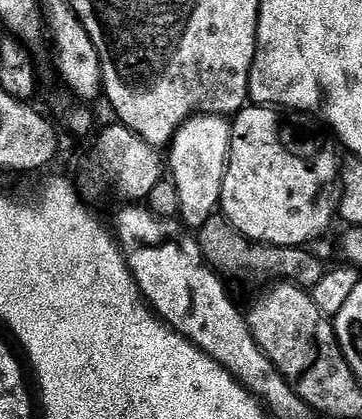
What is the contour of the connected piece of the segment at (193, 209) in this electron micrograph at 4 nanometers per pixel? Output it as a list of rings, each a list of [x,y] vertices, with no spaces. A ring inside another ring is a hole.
[[[196,114],[186,124],[179,127],[175,137],[169,143],[171,150],[171,162],[169,158],[169,170],[173,175],[173,181],[179,197],[179,213],[182,225],[187,228],[204,226],[211,218],[216,217],[221,203],[219,197],[223,191],[223,181],[227,171],[227,153],[231,147],[231,122],[226,117],[217,114]]]

